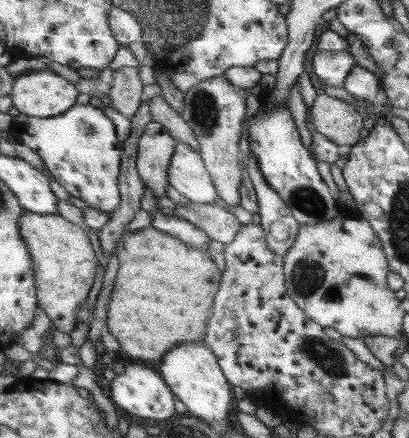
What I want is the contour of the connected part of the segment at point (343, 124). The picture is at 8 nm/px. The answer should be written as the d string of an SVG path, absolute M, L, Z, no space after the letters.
M320 91L310 110L315 129L338 146L354 147L364 138L360 131L364 129L365 116L353 104Z

